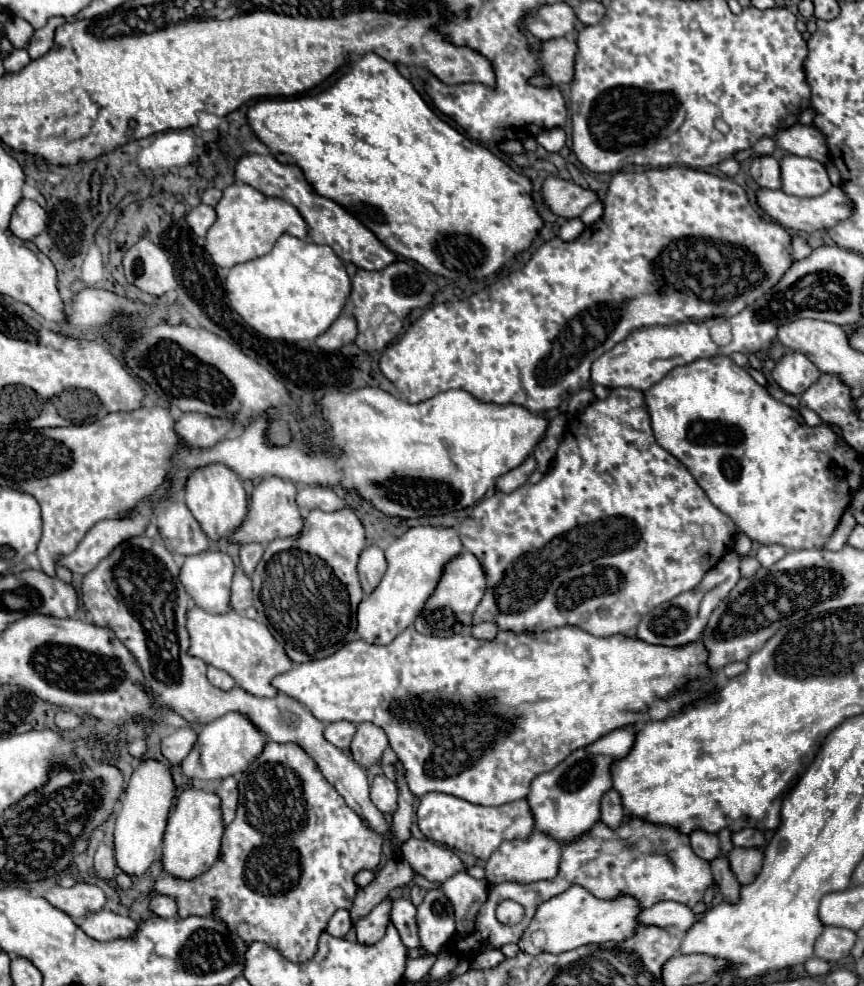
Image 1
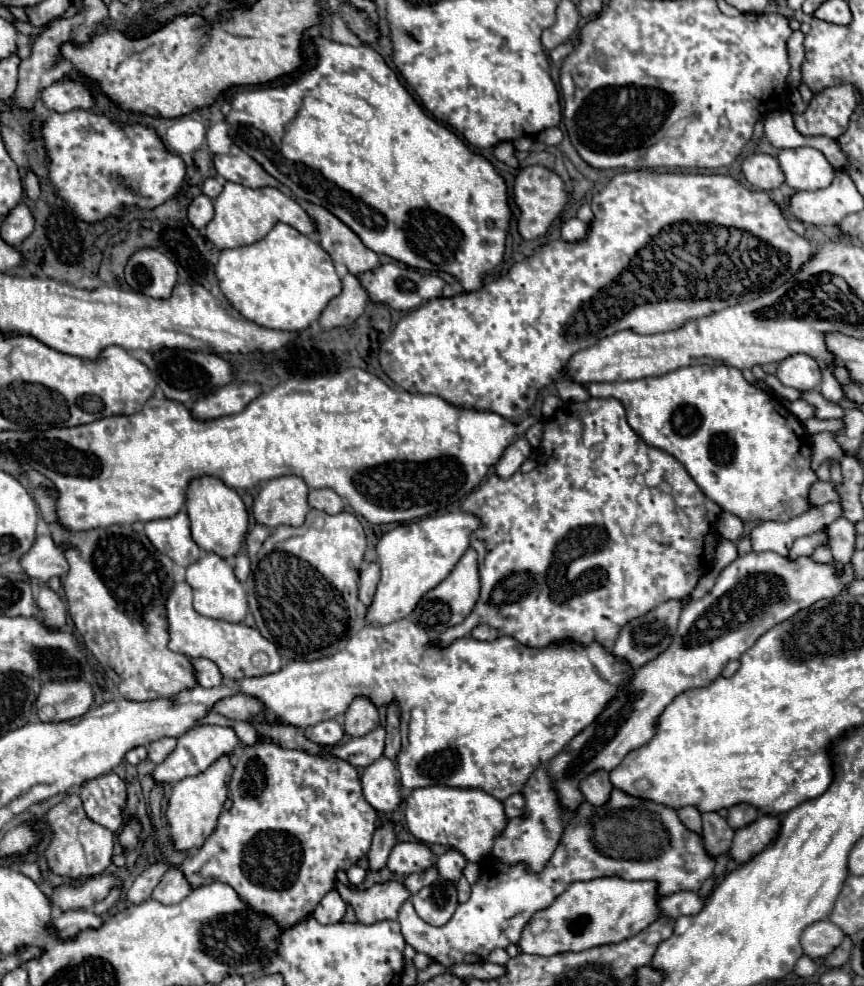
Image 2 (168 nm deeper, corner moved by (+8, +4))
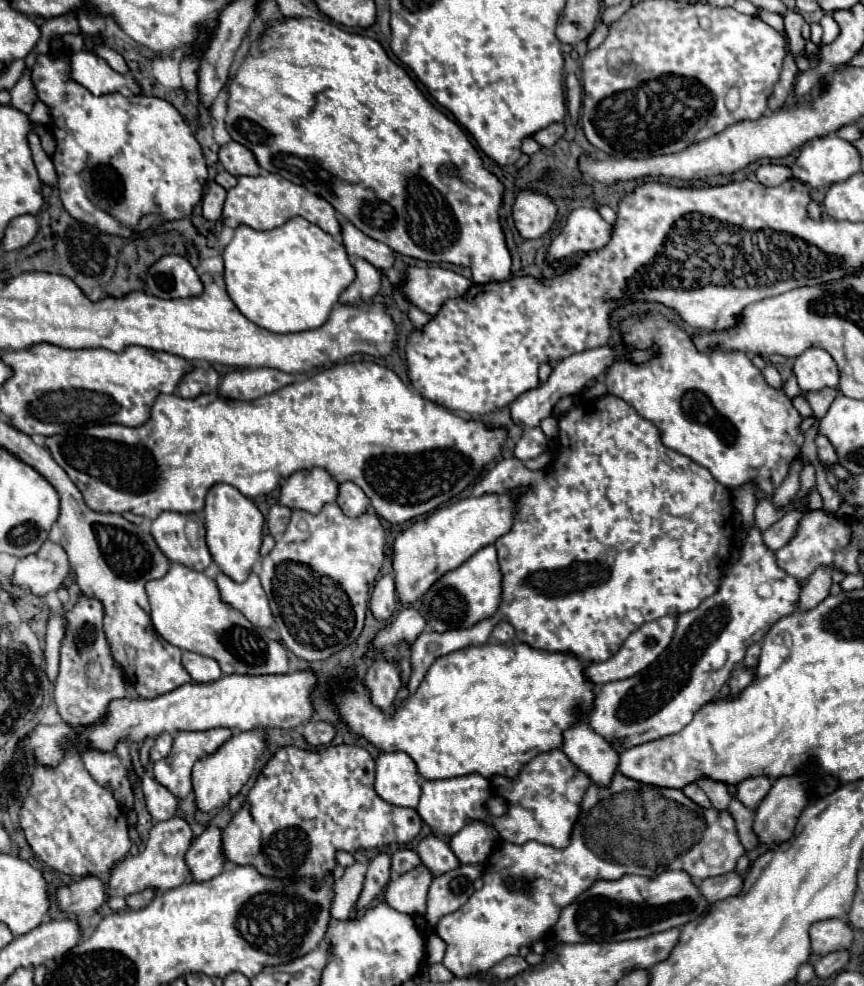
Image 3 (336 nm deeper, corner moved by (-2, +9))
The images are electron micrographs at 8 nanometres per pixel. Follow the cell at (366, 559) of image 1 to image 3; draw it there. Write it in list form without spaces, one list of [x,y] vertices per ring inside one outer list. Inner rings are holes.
[[[384,575],[382,579],[378,579],[372,597],[370,597],[370,611],[374,615],[374,619],[378,621],[386,621],[394,615],[398,607],[398,597],[394,591],[394,579],[390,575]]]

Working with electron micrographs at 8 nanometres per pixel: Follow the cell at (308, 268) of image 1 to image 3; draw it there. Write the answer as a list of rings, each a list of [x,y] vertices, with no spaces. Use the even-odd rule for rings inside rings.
[[[292,217],[284,225],[270,231],[256,231],[248,225],[238,225],[234,239],[224,249],[224,281],[228,295],[236,307],[256,325],[274,333],[298,333],[318,329],[328,319],[328,313],[338,303],[340,293],[354,281],[356,273],[348,261],[348,253],[342,243],[322,231],[318,225],[304,217]]]

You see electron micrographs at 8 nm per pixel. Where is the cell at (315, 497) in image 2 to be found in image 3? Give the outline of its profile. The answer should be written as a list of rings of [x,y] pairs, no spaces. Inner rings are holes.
[[[346,481],[340,485],[340,493],[338,493],[336,503],[340,505],[344,515],[348,515],[348,517],[358,517],[358,515],[366,513],[368,505],[370,505],[366,493],[352,481]]]

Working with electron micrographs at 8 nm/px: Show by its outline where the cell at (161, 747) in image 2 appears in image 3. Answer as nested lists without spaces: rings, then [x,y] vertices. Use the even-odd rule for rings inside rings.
[[[160,733],[158,737],[156,737],[156,743],[154,743],[154,747],[150,749],[150,763],[156,763],[156,761],[160,761],[160,759],[164,759],[168,753],[170,753],[170,747],[172,747],[172,735],[168,735],[168,733]]]

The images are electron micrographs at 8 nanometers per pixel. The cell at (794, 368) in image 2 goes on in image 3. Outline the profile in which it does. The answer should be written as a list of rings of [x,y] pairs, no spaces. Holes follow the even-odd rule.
[[[808,349],[794,363],[794,375],[804,393],[822,391],[824,387],[838,387],[838,367],[832,355],[824,349]]]

